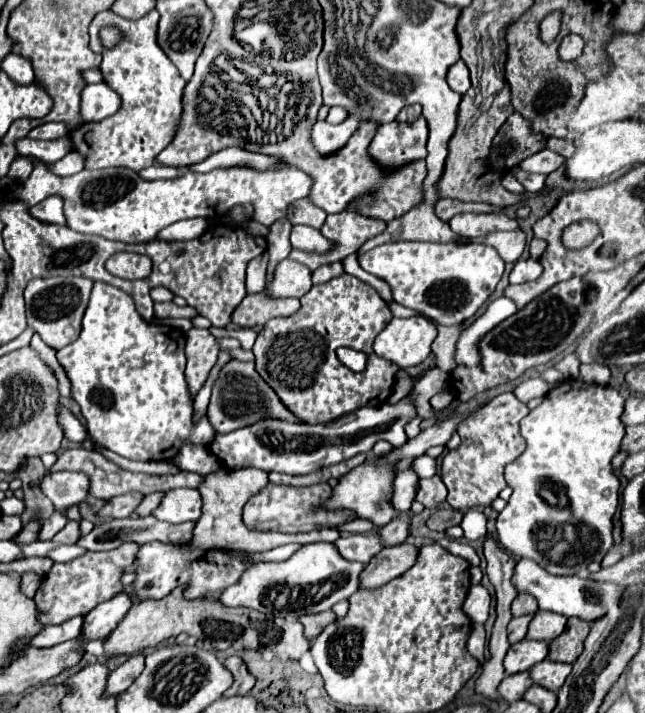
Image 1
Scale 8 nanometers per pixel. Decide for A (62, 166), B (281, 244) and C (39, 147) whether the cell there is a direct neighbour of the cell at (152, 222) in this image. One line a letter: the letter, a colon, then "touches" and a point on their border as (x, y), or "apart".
A: touches (64, 175)
B: touches (276, 220)
C: touches (39, 159)

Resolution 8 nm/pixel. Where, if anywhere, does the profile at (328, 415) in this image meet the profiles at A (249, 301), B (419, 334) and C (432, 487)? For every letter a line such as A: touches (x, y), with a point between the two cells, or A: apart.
A: touches (290, 314)
B: touches (377, 353)
C: apart

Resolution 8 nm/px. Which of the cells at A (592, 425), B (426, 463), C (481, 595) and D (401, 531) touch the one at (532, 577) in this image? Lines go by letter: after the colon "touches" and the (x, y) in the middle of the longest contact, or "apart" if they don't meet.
A: touches (547, 569)
B: apart
C: apart
D: apart

